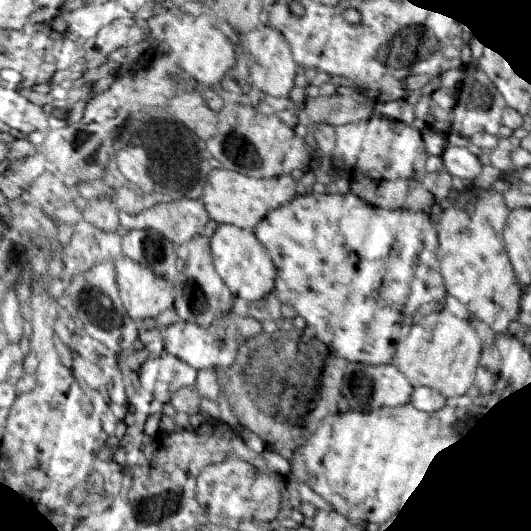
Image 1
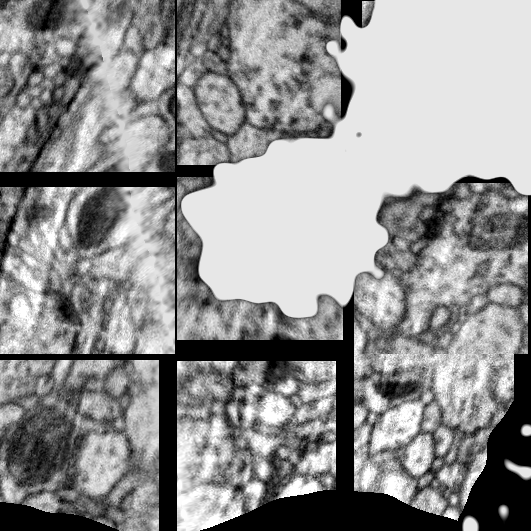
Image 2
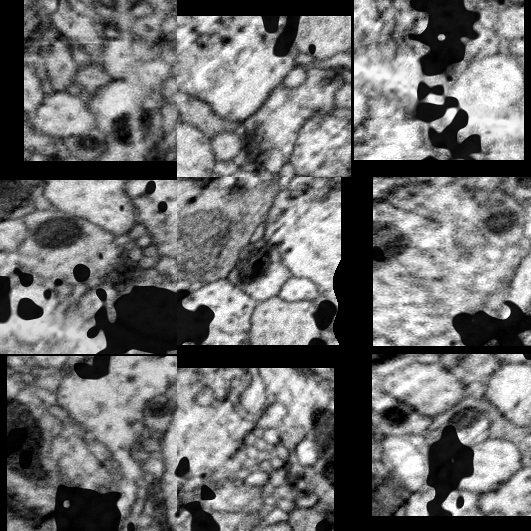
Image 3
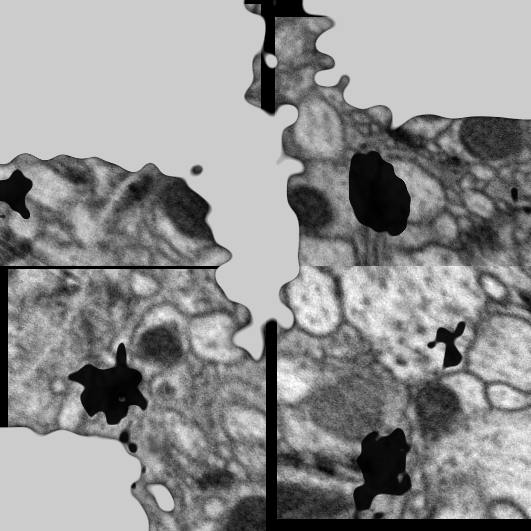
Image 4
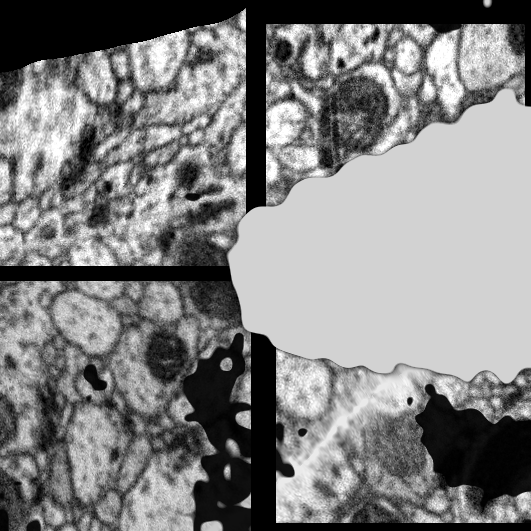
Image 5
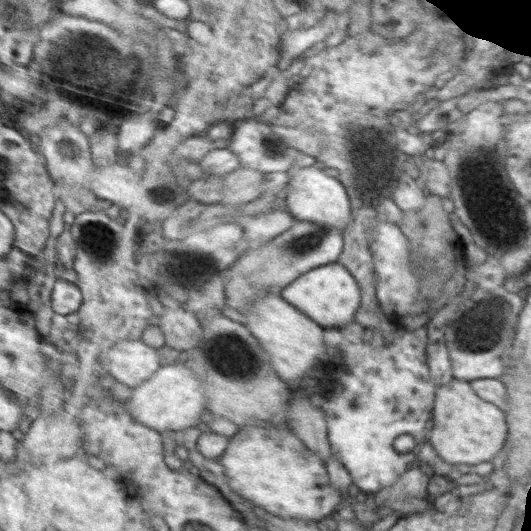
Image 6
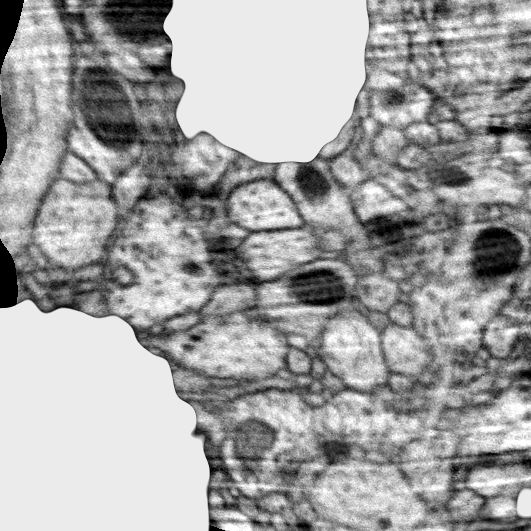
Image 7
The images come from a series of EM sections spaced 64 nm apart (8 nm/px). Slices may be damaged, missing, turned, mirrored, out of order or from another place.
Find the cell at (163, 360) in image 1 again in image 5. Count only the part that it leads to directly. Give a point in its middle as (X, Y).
(449, 390)

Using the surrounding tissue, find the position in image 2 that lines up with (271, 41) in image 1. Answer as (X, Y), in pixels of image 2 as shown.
(397, 312)

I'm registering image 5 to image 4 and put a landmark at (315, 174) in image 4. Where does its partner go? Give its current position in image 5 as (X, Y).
(133, 338)

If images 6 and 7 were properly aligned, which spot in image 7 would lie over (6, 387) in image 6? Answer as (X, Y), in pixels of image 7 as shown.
(495, 454)

